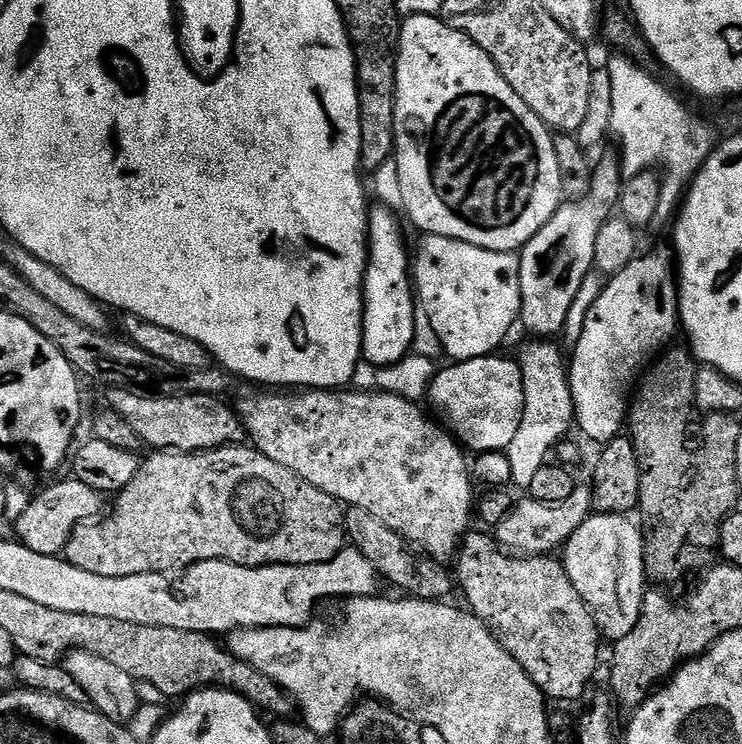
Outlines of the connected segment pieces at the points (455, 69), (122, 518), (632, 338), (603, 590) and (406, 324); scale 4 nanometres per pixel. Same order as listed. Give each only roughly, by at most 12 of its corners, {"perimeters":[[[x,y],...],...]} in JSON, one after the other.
{"perimeters":[[[439,15],[396,50],[421,233],[519,253],[559,210],[553,133]],[[252,446],[156,450],[63,555],[102,578],[325,564],[339,500]],[[671,247],[605,283],[571,349],[575,423],[625,431],[680,327]],[[589,515],[562,549],[607,639],[638,622],[644,542],[624,516]],[[368,213],[363,359],[413,351],[414,280],[397,213]]]}

